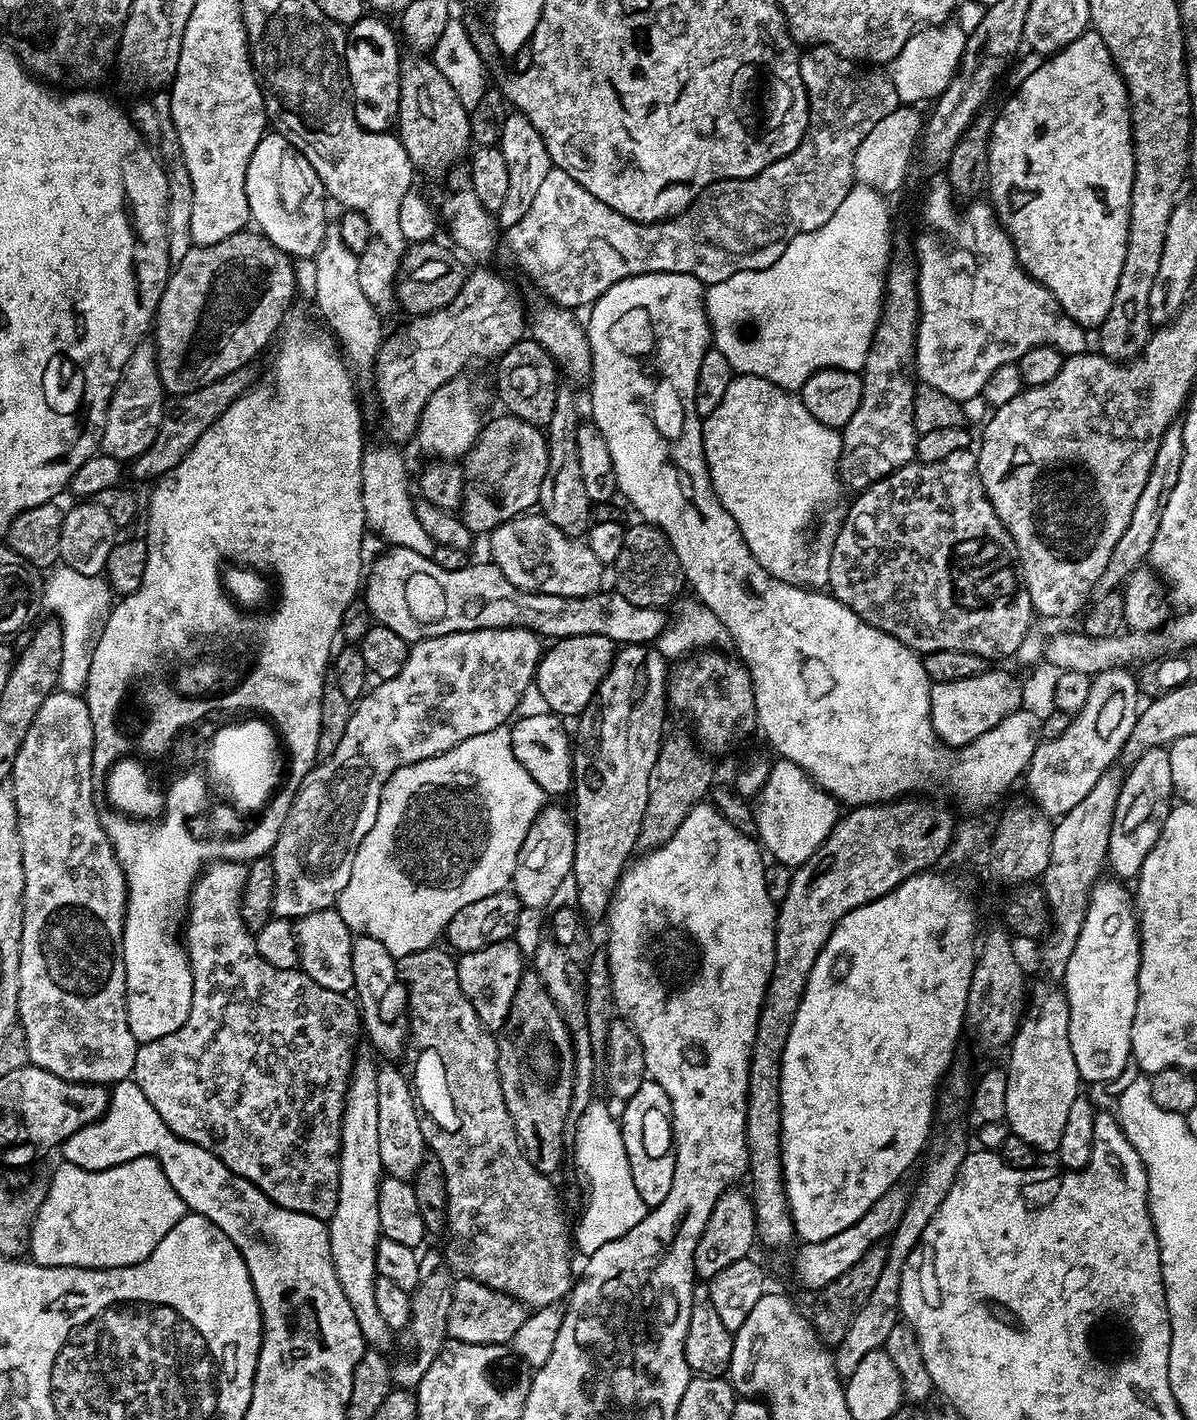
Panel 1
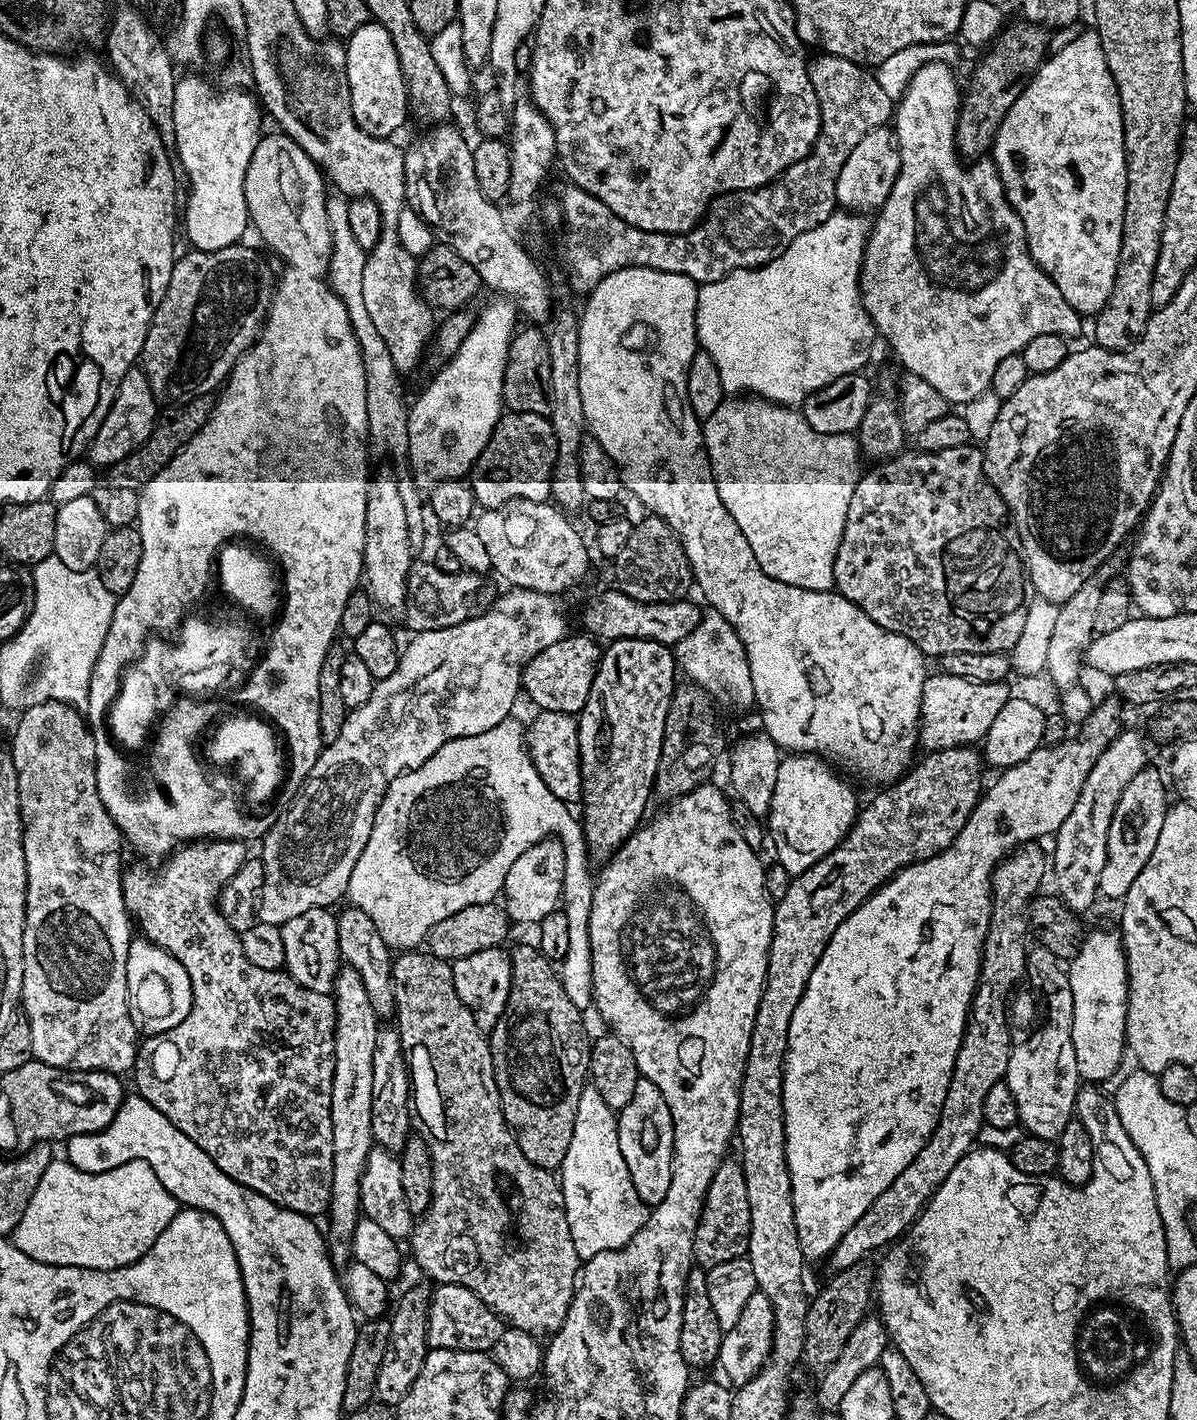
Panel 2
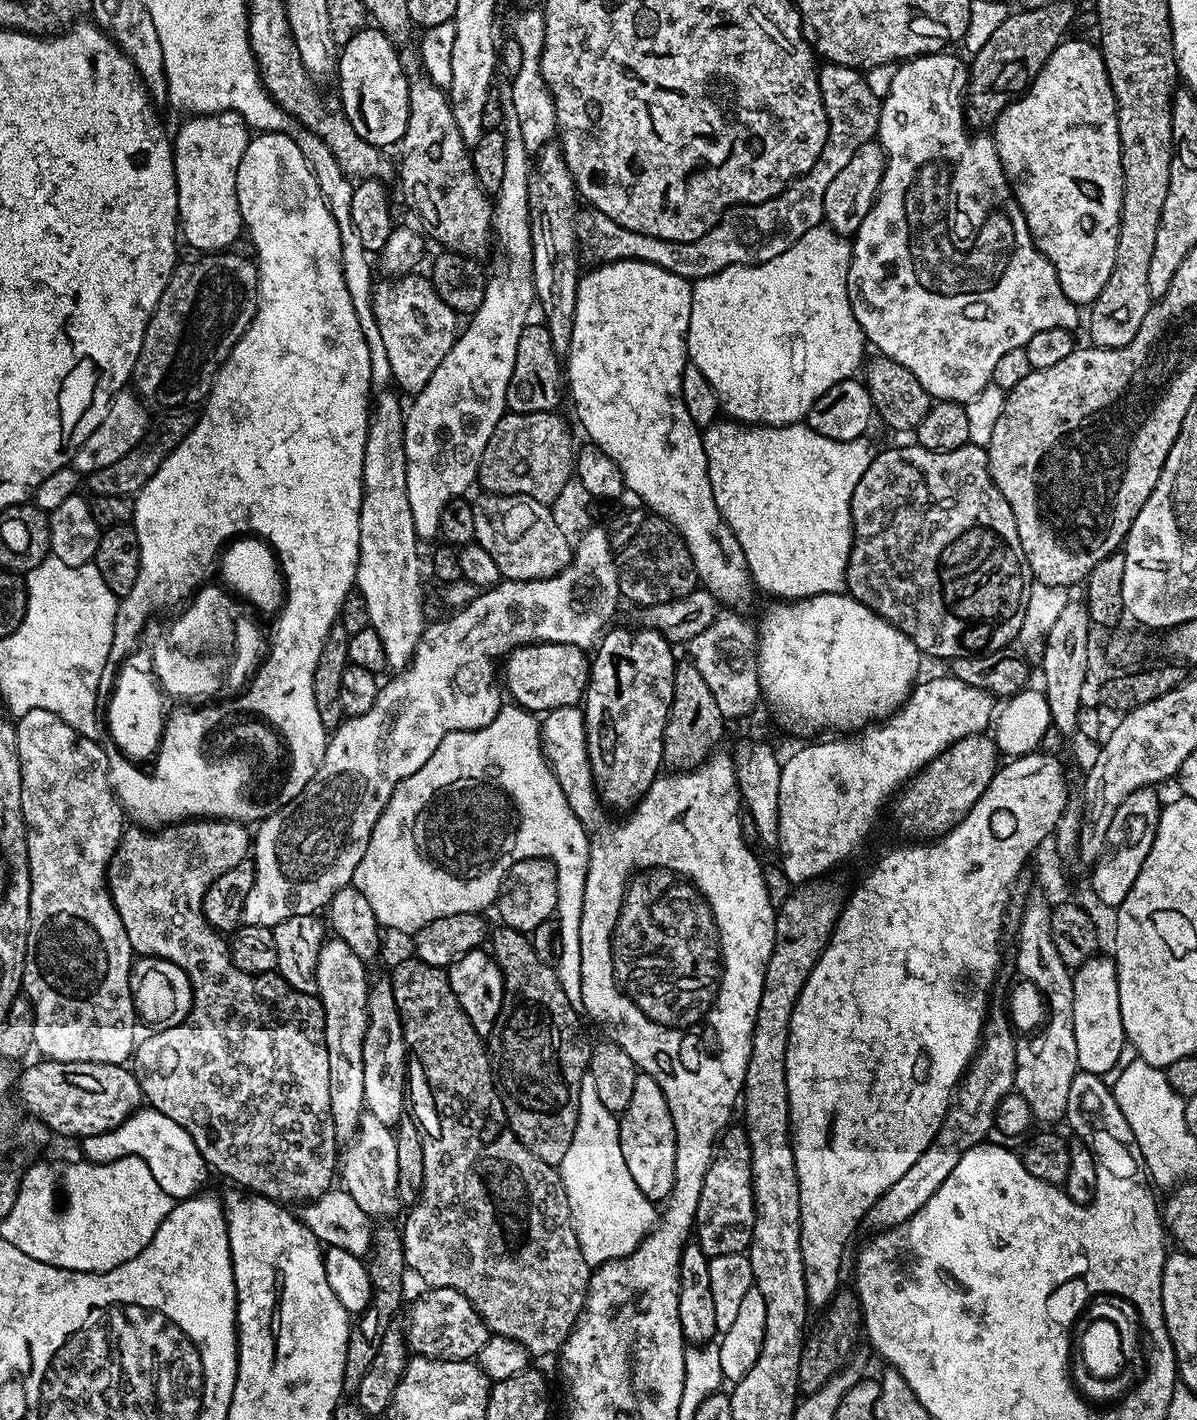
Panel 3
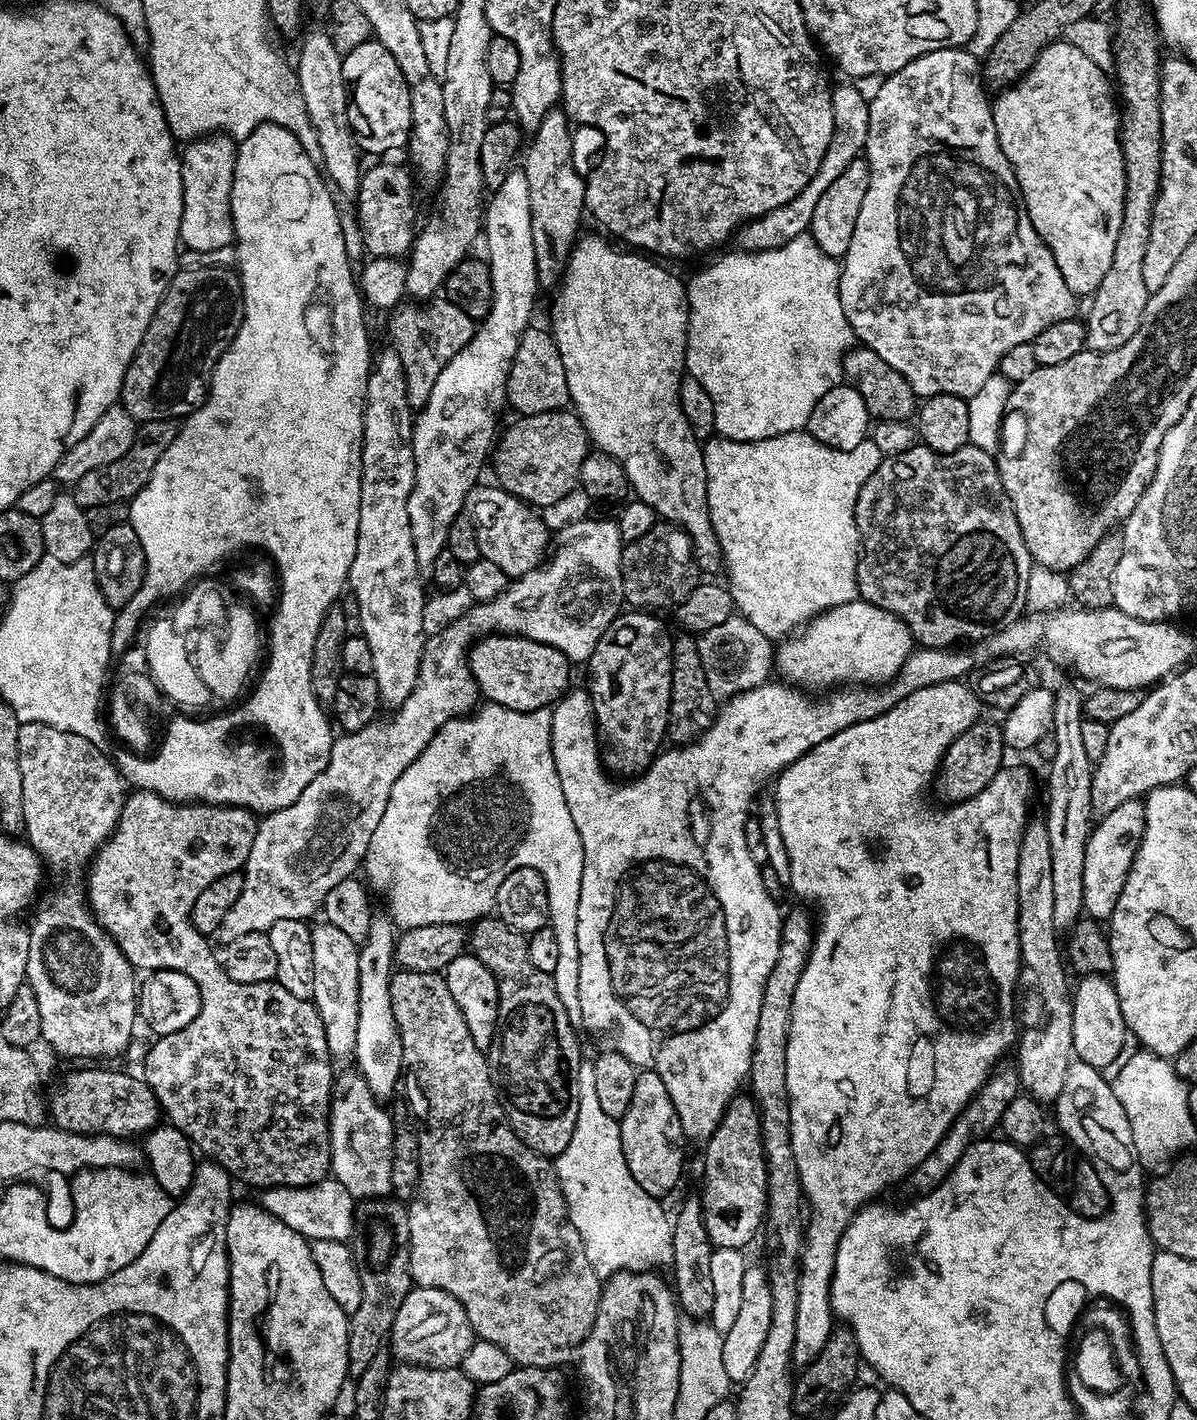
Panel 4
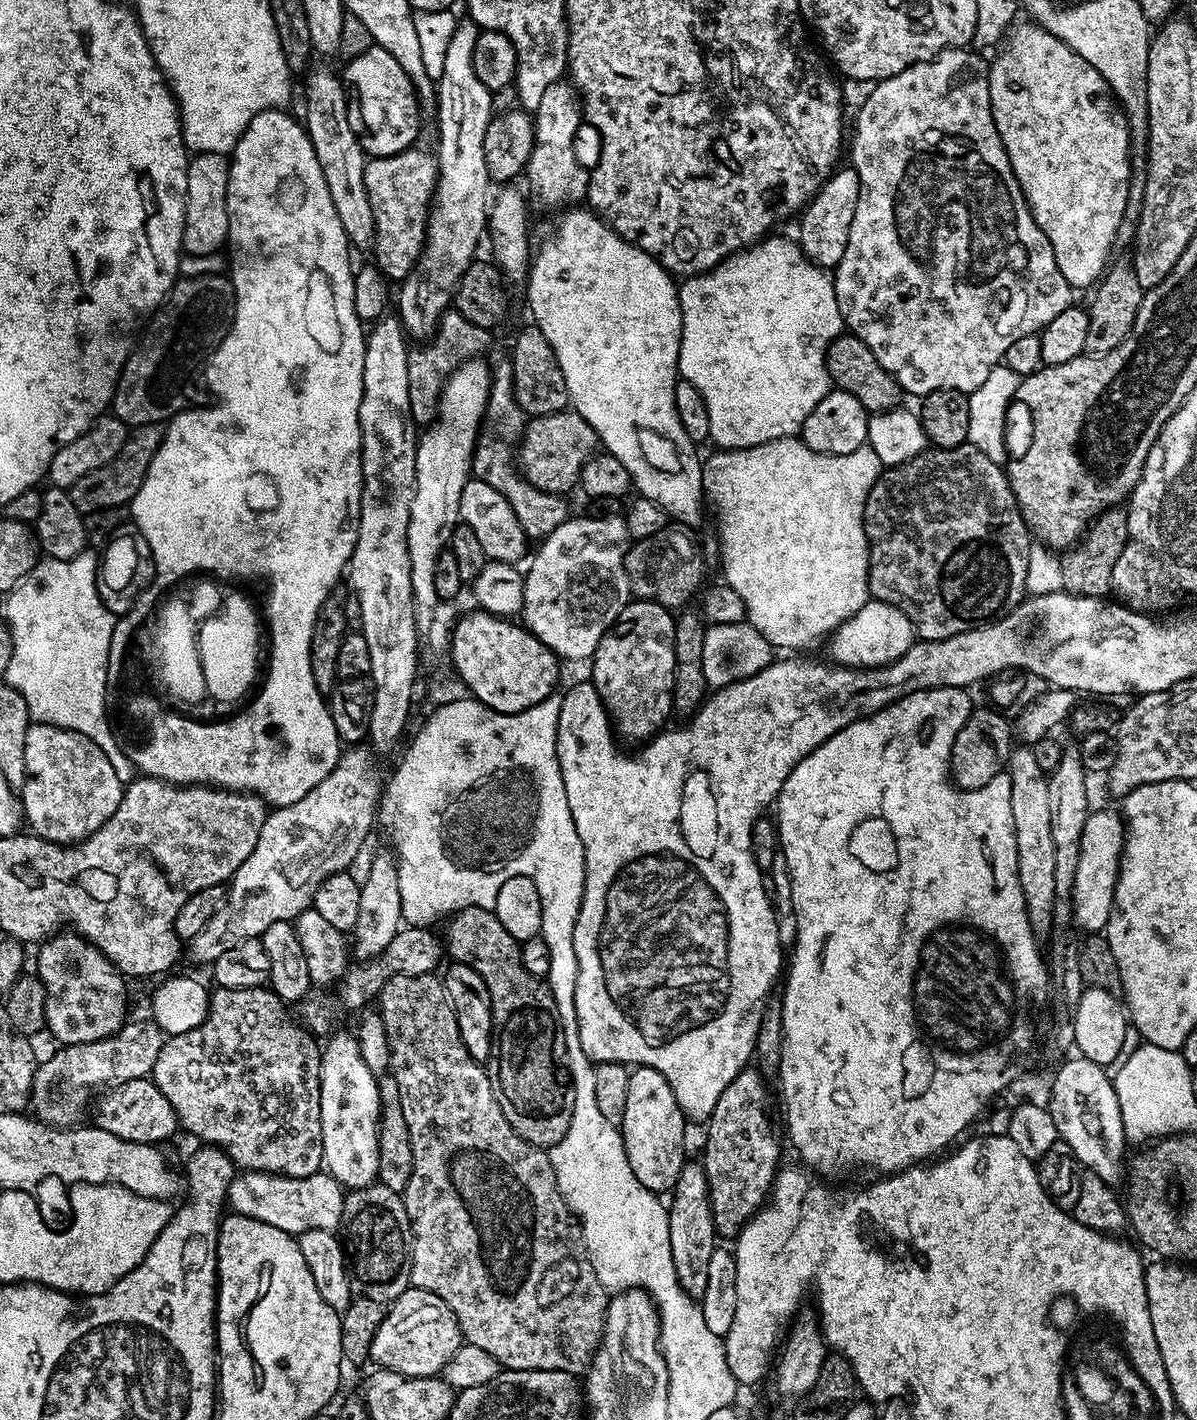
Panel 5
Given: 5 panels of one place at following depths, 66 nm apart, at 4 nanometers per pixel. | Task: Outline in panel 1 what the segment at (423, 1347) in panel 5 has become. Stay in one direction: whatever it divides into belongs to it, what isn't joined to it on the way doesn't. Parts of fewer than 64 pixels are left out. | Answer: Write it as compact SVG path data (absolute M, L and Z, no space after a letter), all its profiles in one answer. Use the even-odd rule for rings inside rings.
M459 1277L452 1287L450 1314L447 1316L448 1336L472 1345L509 1345L528 1315L525 1305L504 1292L498 1292L476 1279Z

